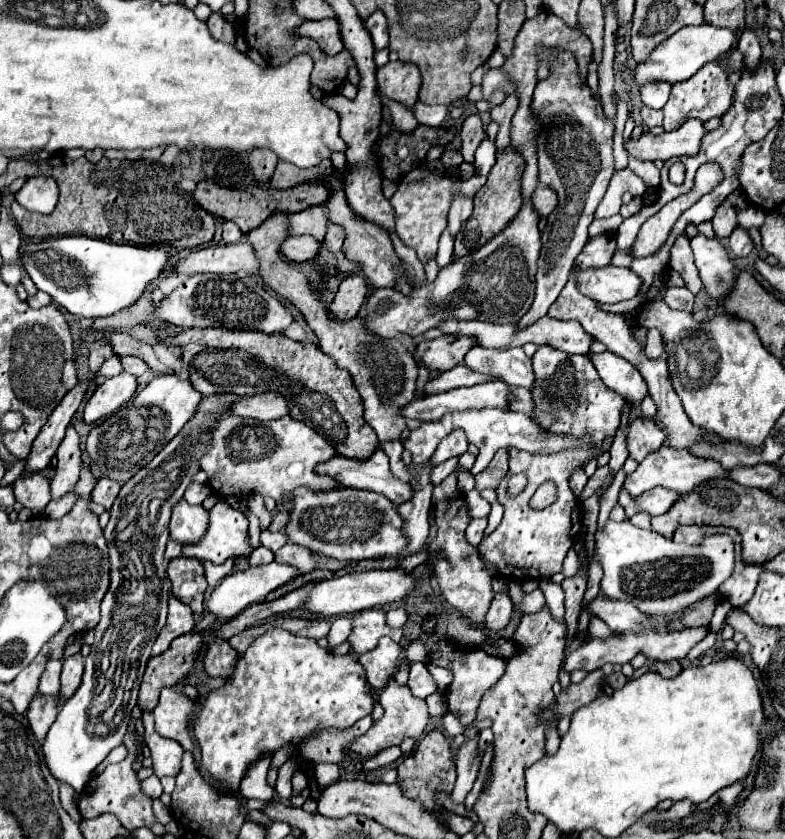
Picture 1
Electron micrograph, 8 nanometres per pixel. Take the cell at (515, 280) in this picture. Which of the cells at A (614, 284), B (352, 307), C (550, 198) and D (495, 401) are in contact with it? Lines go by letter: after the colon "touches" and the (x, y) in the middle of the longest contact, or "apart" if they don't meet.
A: apart
B: touches (364, 301)
C: touches (535, 208)
D: apart

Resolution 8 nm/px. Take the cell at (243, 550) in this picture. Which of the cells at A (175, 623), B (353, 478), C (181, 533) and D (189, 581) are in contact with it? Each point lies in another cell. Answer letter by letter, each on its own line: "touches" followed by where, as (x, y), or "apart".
A: apart
B: apart
C: touches (204, 535)
D: touches (193, 557)

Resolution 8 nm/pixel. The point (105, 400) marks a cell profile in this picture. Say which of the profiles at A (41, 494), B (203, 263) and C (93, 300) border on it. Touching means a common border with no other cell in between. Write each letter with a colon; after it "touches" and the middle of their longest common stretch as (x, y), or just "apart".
A: apart
B: apart
C: apart

